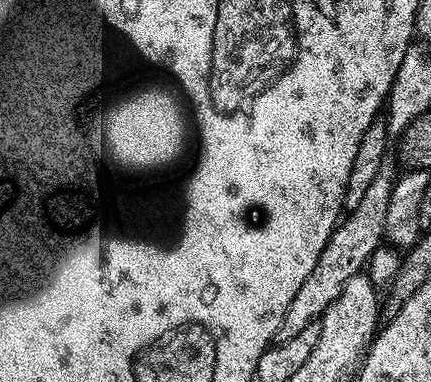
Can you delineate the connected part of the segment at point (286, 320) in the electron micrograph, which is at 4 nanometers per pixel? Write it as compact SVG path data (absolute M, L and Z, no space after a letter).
M381 172L367 187L363 199L359 199L359 207L349 209L338 220L333 233L327 239L327 247L323 247L323 255L319 255L319 263L315 263L311 275L307 275L303 287L299 287L295 299L291 299L291 307L287 307L287 315L283 315L283 323L279 323L279 331L275 338L276 344L287 343L287 339L295 339L307 323L311 323L331 307L335 299L343 291L347 279L362 272L368 266L375 250L382 248L387 223L387 203L391 203L391 191L393 190L394 178L388 177L388 172Z

